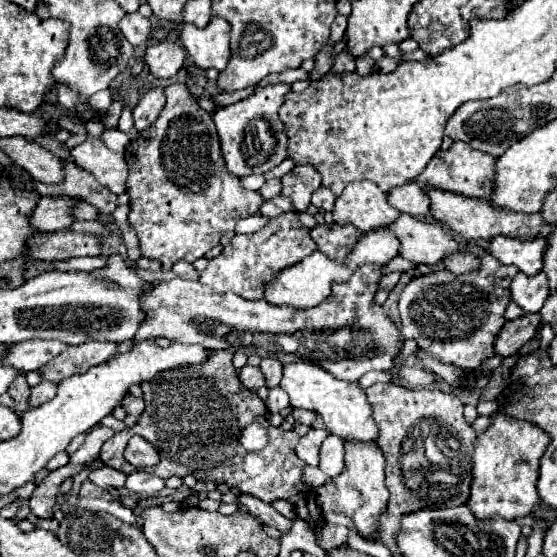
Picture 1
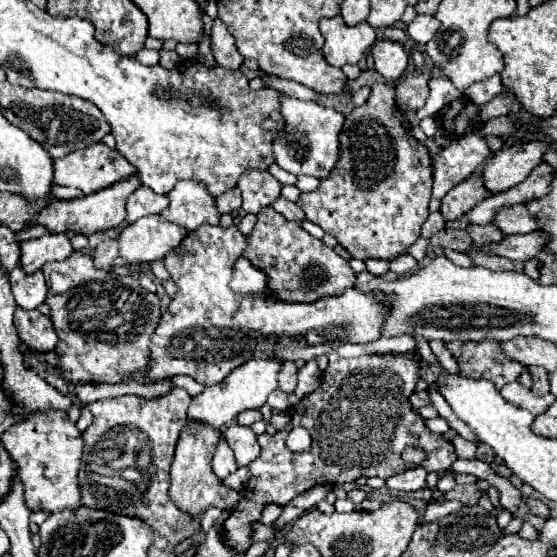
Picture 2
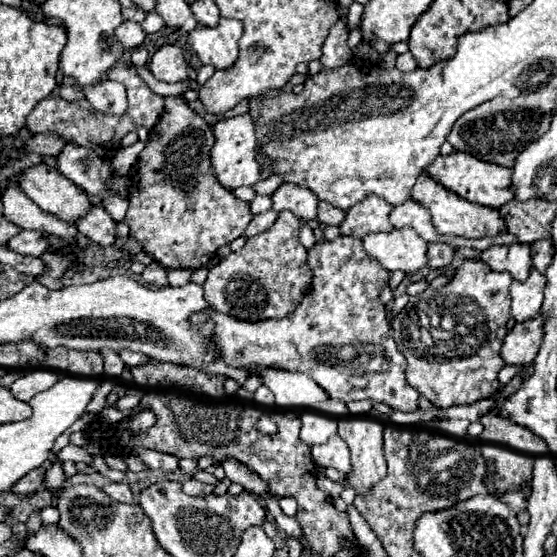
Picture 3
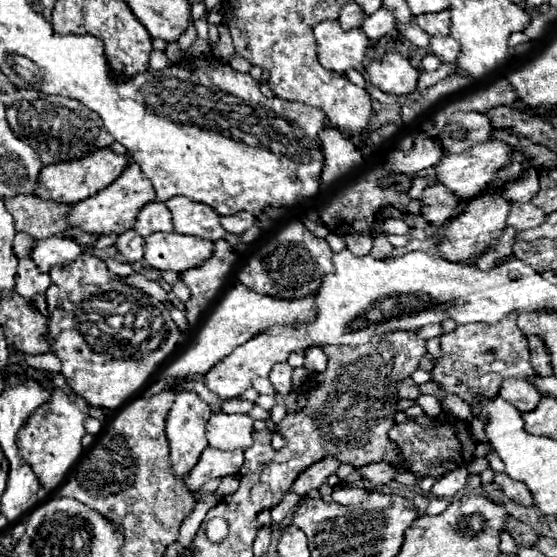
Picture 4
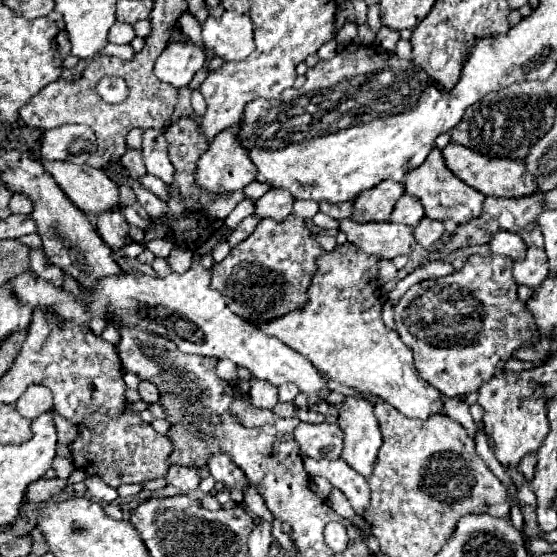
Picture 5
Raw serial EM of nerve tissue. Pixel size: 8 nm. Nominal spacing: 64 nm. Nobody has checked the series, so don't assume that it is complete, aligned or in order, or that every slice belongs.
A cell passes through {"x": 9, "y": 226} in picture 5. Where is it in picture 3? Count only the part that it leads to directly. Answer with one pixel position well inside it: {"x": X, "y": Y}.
{"x": 30, "y": 244}

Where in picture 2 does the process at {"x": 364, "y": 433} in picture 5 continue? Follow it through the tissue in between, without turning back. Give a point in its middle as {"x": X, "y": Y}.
{"x": 194, "y": 487}

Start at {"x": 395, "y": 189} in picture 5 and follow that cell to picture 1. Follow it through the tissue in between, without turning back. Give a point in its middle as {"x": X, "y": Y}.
{"x": 362, "y": 204}

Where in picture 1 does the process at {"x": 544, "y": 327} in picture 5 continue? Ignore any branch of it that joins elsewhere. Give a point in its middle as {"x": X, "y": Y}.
{"x": 515, "y": 333}

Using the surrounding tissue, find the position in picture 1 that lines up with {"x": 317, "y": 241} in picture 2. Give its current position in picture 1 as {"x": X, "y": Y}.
{"x": 239, "y": 241}

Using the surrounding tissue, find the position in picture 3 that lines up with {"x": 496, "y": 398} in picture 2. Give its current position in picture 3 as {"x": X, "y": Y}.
{"x": 62, "y": 384}

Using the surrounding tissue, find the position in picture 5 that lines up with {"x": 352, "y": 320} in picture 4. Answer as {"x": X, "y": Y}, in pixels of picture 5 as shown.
{"x": 195, "y": 330}

